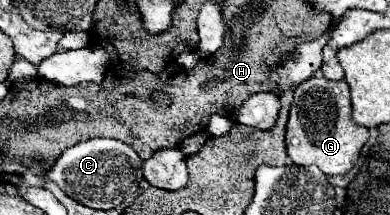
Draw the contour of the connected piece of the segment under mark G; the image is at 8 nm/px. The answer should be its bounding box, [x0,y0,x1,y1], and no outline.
[287,73,369,175]

